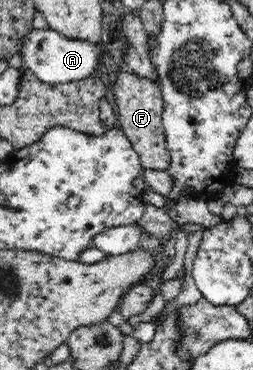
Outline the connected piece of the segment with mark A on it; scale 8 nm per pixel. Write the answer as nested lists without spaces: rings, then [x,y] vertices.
[[[33,29],[22,39],[23,68],[30,69],[40,81],[50,84],[76,83],[92,77],[103,54],[101,41],[90,44],[86,40],[68,39],[52,29]]]

